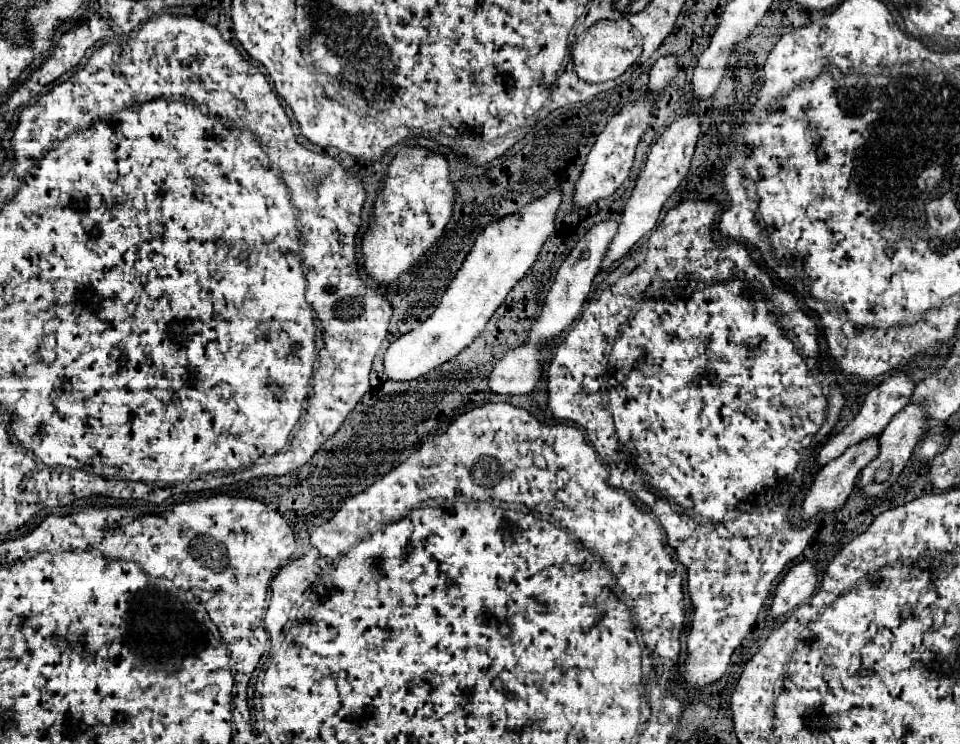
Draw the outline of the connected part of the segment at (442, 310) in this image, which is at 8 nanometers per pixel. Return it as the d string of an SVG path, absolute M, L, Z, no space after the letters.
M553 190L545 198L527 204L519 214L495 220L485 226L431 318L415 330L399 336L387 348L383 366L389 380L409 382L425 378L429 372L437 372L485 330L495 310L505 302L511 288L529 272L539 256L539 248L555 230L555 212L559 204L561 192Z

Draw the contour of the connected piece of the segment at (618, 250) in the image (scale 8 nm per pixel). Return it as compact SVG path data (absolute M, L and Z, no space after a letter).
M689 114L689 116L679 118L671 126L667 126L663 136L655 142L655 146L651 148L651 152L647 156L647 162L645 162L639 178L637 178L637 184L635 184L635 188L631 192L631 198L627 200L627 204L625 204L625 208L621 212L621 222L619 222L617 234L611 240L611 244L607 246L607 254L605 254L605 258L603 258L601 266L599 266L599 272L611 268L613 262L617 262L625 254L629 254L631 248L645 234L649 234L655 228L663 204L677 190L677 186L681 184L681 180L685 178L685 174L689 170L689 162L691 162L691 156L693 156L697 138L699 138L699 130L701 130L699 118L695 114Z

